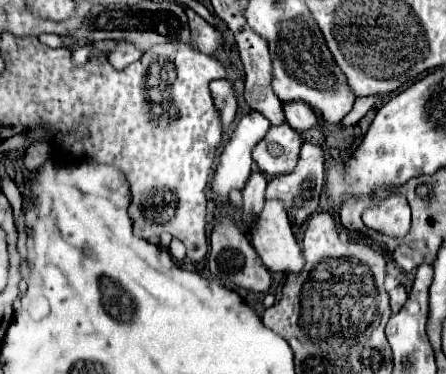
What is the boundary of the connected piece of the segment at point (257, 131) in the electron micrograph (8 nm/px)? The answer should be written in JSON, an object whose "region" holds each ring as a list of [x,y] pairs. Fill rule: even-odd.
{"region":[[[257,111],[247,113],[247,115],[237,123],[237,127],[235,127],[231,139],[227,141],[227,145],[225,145],[221,157],[219,157],[219,163],[217,163],[217,167],[215,167],[213,181],[211,181],[211,193],[213,193],[213,201],[215,201],[217,207],[225,207],[225,205],[227,205],[227,201],[229,201],[229,191],[233,191],[233,189],[241,191],[241,189],[245,187],[245,183],[247,183],[247,179],[249,179],[249,175],[251,175],[251,171],[253,171],[251,151],[253,151],[253,147],[265,137],[265,133],[267,133],[269,127],[271,127],[271,123],[269,123],[261,113],[257,113]]]}

